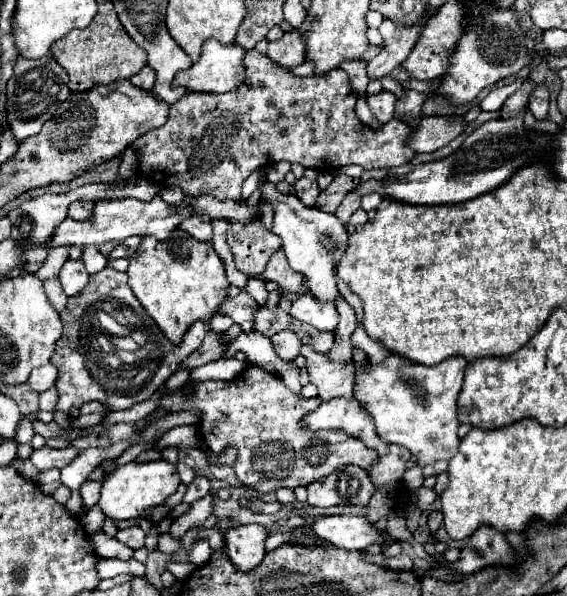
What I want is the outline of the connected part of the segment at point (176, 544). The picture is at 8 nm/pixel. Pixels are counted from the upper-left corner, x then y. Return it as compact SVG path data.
M162 533L158 538L157 549L161 551L161 553L175 553L175 551L179 551L181 549L181 539L175 539L169 533Z

